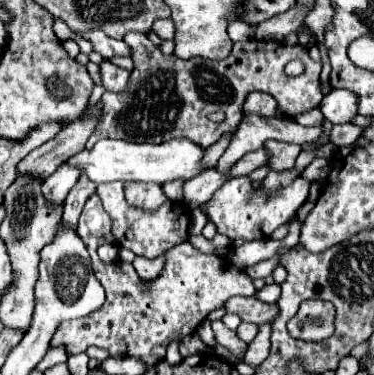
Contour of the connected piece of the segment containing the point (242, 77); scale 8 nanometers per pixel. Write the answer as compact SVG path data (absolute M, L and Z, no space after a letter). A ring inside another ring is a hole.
M130 31L124 41L132 47L134 59L130 85L126 91L106 91L102 95L102 113L86 147L92 147L104 137L138 143L162 143L166 139L184 137L198 143L200 147L210 147L220 139L222 133L236 131L242 119L242 103L250 91L262 91L272 95L278 103L276 119L284 121L296 121L300 113L318 107L322 101L322 91L318 83L322 63L314 63L308 55L308 49L302 45L250 39L244 43L234 43L226 59L208 61L164 55L160 47L154 45L148 35L142 35L140 31ZM292 59L302 61L306 67L304 73L298 77L288 77L284 73L284 65ZM216 111L222 111L226 115L222 123L214 123L208 119L208 115Z

